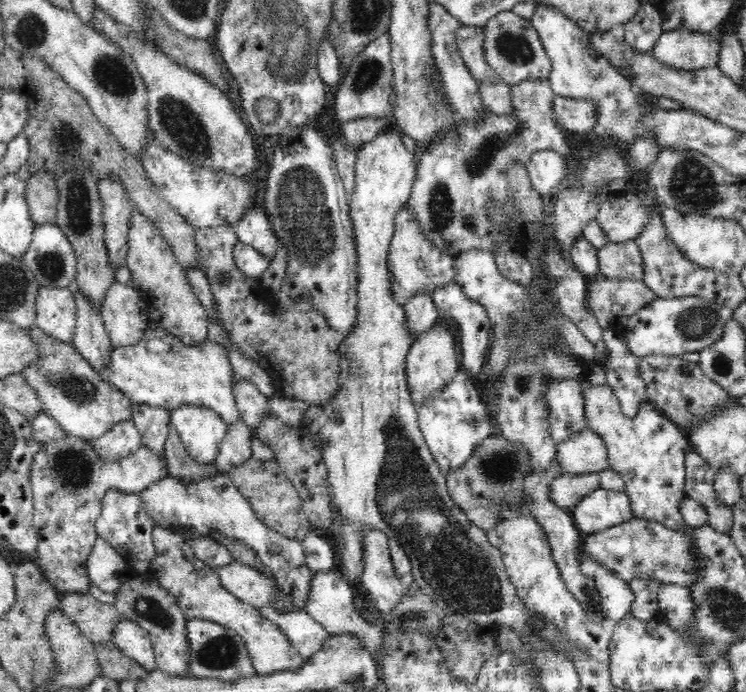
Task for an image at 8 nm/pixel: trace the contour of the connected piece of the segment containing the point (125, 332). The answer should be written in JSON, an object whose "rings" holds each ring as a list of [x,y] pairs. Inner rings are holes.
{"rings":[[[114,281],[101,307],[101,317],[112,348],[136,346],[148,328],[148,318],[140,314],[146,303],[133,286]]]}

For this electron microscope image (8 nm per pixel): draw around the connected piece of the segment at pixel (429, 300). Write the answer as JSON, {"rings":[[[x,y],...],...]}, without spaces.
{"rings":[[[426,294],[410,298],[410,301],[404,305],[404,311],[406,311],[405,325],[416,338],[438,323],[439,315],[434,305],[433,295]]]}

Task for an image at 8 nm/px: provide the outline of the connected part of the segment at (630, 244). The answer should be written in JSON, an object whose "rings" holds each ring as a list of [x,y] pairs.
{"rings":[[[634,239],[624,243],[609,243],[598,249],[598,269],[602,278],[614,280],[644,280],[644,260]]]}

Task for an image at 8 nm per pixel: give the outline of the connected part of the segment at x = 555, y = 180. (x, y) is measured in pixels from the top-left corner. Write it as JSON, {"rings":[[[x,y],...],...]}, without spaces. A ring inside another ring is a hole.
{"rings":[[[539,150],[530,156],[526,167],[533,190],[544,196],[550,194],[550,188],[558,186],[568,174],[566,160],[553,150]]]}

